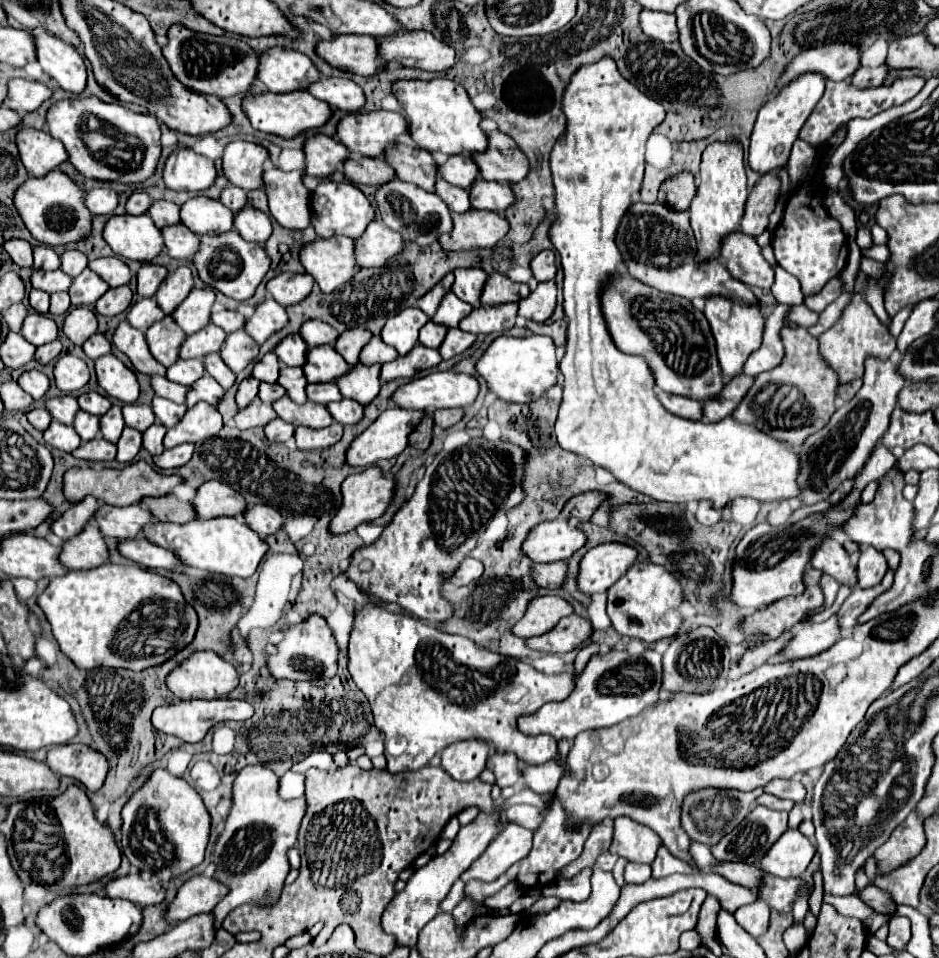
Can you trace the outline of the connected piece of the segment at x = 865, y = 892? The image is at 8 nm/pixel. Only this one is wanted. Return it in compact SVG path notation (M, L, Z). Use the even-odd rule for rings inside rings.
M867 884L863 890L855 890L855 894L857 894L867 906L871 906L877 914L889 914L889 912L893 912L893 908L895 908L895 904L891 902L889 894L885 894L883 890L877 890L877 886L873 886L873 884Z

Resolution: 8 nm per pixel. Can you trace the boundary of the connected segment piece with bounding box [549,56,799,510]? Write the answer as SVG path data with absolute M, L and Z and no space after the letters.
M603 56L599 62L593 62L593 64L583 64L577 68L577 72L571 76L569 84L565 86L565 92L563 92L563 100L561 100L561 110L567 118L567 128L565 132L561 134L561 138L555 142L553 150L551 150L551 156L549 156L549 168L551 168L551 178L553 178L553 186L555 186L555 220L549 228L549 240L553 244L553 248L559 252L561 256L561 266L563 266L563 308L565 308L565 316L569 320L569 328L567 328L567 352L559 364L559 370L563 374L563 402L561 402L561 408L559 408L559 416L557 416L557 422L555 422L555 436L557 436L557 442L565 448L565 450L571 450L579 456L585 456L587 460L591 460L595 466L601 466L605 468L607 472L613 474L613 478L625 486L629 486L631 490L635 492L643 492L647 496L651 496L653 500L663 500L663 502L677 502L677 504L683 504L683 502L689 502L689 500L709 500L717 510L723 508L729 500L737 498L737 496L749 496L749 498L755 498L759 502L771 502L771 500L783 500L783 498L793 498L797 496L797 468L799 468L799 458L793 450L787 448L787 444L763 434L761 430L753 430L753 426L741 426L739 422L731 422L731 418L723 418L719 422L701 422L701 420L687 420L687 418L681 418L681 416L675 416L671 412L667 412L661 402L657 400L655 392L653 392L653 374L647 366L647 362L643 362L641 358L637 356L627 356L623 354L621 350L617 350L613 346L613 340L609 338L609 332L607 332L607 326L605 326L605 320L603 320L603 314L601 314L601 304L599 304L599 292L601 292L601 286L605 284L607 278L615 276L617 274L617 264L621 264L621 254L615 246L615 230L619 226L619 220L623 218L625 210L633 204L639 188L641 188L641 180L643 180L643 164L645 164L645 142L649 138L649 134L653 132L653 128L657 124L663 122L665 118L665 110L659 102L651 100L649 96L645 96L637 86L633 86L629 80L625 80L613 58L609 56Z

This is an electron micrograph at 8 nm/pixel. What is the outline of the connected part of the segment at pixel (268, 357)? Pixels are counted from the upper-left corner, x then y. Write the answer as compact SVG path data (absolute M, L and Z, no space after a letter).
M273 352L265 354L253 368L253 376L263 382L275 382L277 374L279 374L279 360Z

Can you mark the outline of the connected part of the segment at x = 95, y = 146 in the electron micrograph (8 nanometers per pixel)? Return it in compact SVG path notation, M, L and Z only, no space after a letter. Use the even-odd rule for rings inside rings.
M97 96L67 98L47 110L49 134L63 142L67 160L87 178L139 184L153 176L161 154L159 124L151 114L141 114L123 104L107 104Z

